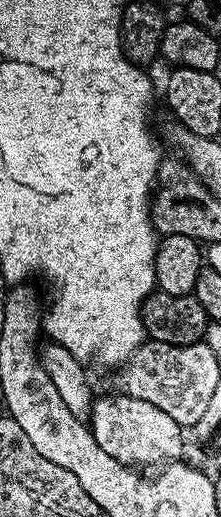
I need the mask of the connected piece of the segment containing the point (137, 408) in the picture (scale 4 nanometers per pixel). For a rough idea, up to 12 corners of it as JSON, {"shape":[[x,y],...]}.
{"shape":[[121,392],[95,397],[96,444],[135,468],[183,457],[184,427]]}

